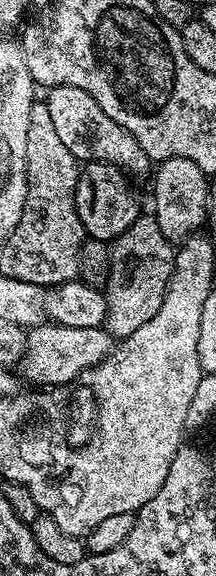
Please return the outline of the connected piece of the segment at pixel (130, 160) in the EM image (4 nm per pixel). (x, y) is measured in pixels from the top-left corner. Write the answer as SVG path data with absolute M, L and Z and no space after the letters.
M51 87L46 95L49 96L44 96L43 101L51 113L51 125L55 125L55 133L59 133L63 145L71 149L77 160L109 163L133 177L150 170L151 160L139 141L135 141L135 137L131 137L131 133L127 133L123 125L111 121L111 117L107 117L107 113L103 113L99 105L95 105L95 97L74 87Z

